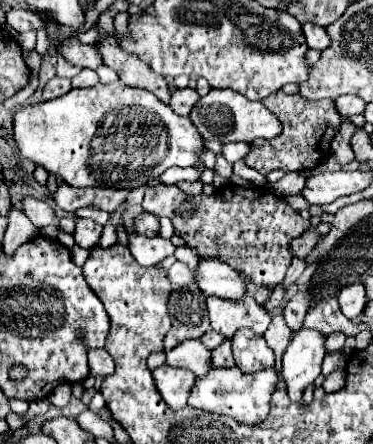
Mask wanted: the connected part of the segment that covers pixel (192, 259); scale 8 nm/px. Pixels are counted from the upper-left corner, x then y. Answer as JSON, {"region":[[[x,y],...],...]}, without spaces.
{"region":[[[181,246],[181,248],[177,248],[177,250],[175,250],[175,258],[177,258],[179,262],[187,264],[187,266],[191,268],[191,272],[195,272],[195,268],[197,268],[197,264],[199,264],[199,260],[201,260],[189,246]]]}

